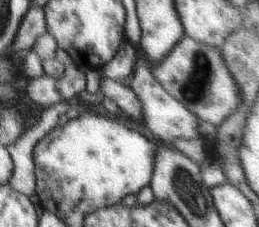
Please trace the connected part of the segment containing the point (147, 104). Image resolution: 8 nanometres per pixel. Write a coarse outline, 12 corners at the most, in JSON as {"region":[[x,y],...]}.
{"region":[[139,46],[129,87],[149,133],[199,137],[198,122],[151,75]]}

